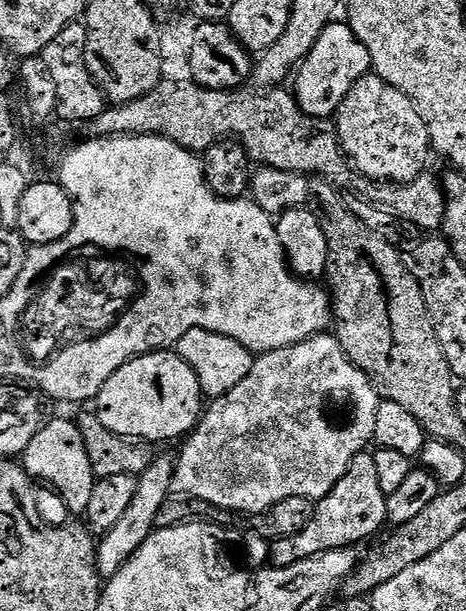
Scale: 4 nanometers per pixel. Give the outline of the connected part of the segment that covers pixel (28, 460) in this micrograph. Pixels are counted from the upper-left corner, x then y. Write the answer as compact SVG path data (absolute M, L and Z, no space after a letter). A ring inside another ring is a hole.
M49 418L38 433L34 433L34 441L26 445L22 456L22 466L33 480L49 483L60 494L60 499L73 511L83 516L90 505L90 493L94 493L97 478L90 465L90 453L86 453L86 441L80 432L79 422L68 419Z

